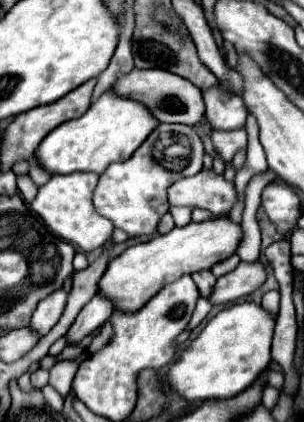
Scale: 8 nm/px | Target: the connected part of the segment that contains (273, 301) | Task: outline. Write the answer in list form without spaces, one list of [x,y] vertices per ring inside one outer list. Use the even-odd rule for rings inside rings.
[[[270,290],[264,294],[262,298],[262,306],[266,312],[270,314],[278,314],[278,308],[280,308],[280,292],[278,290]]]

